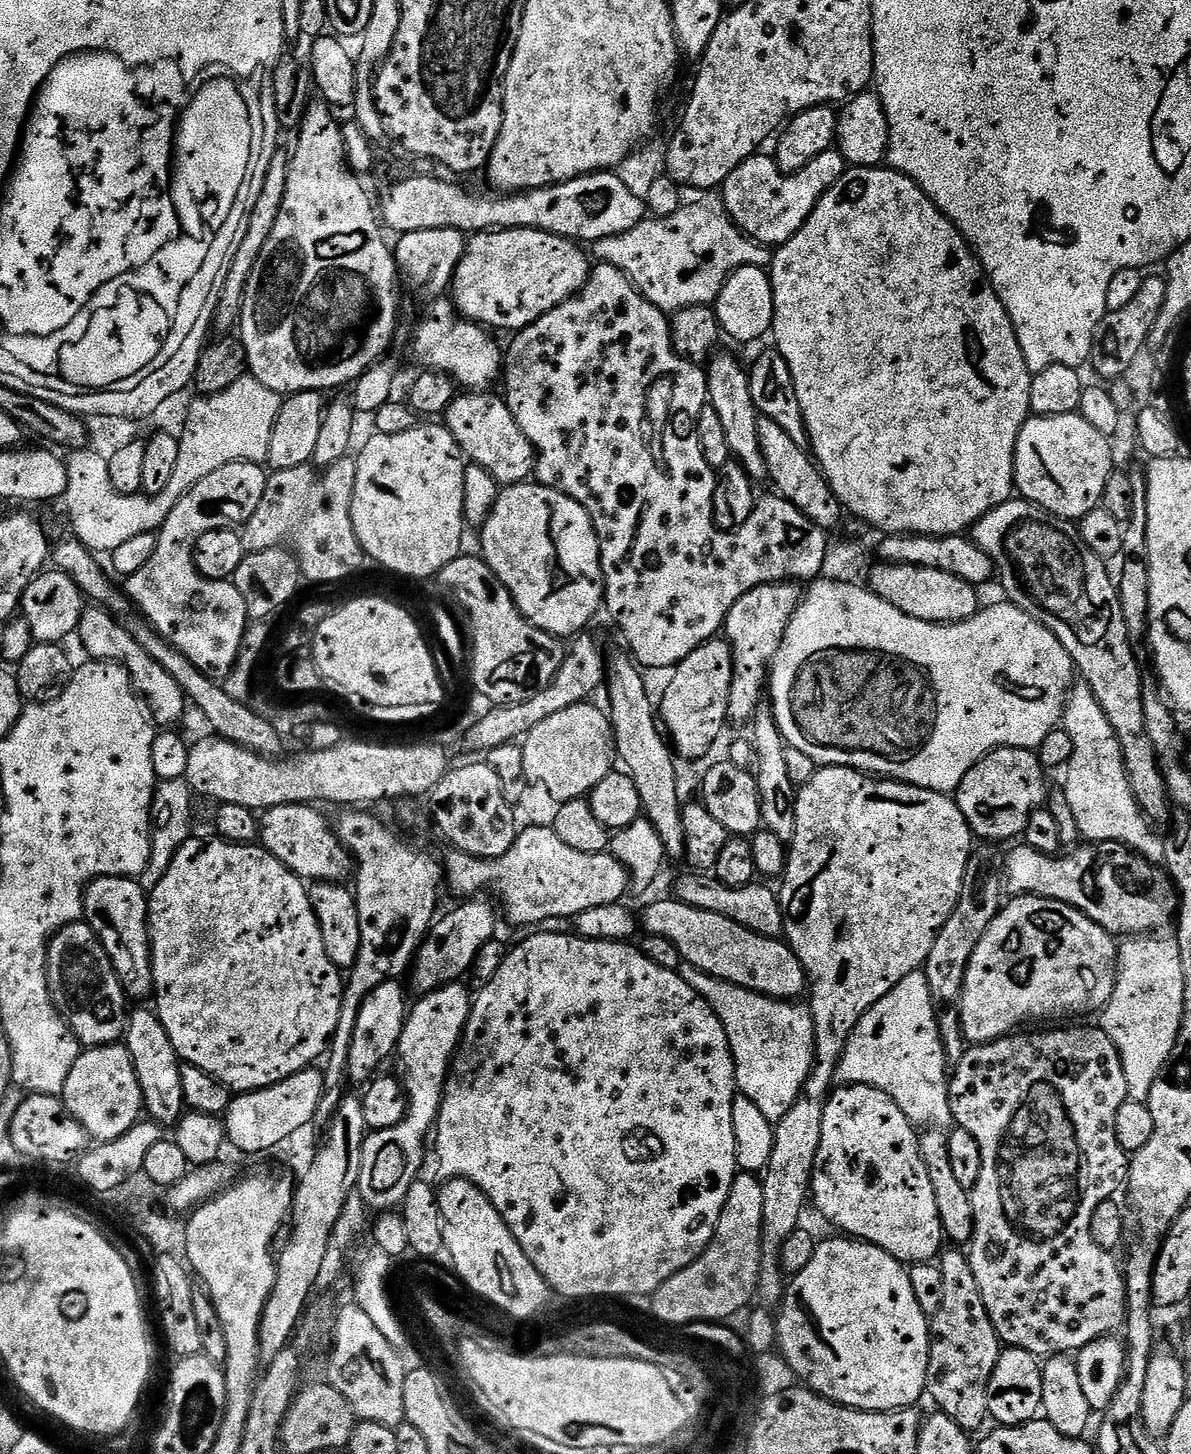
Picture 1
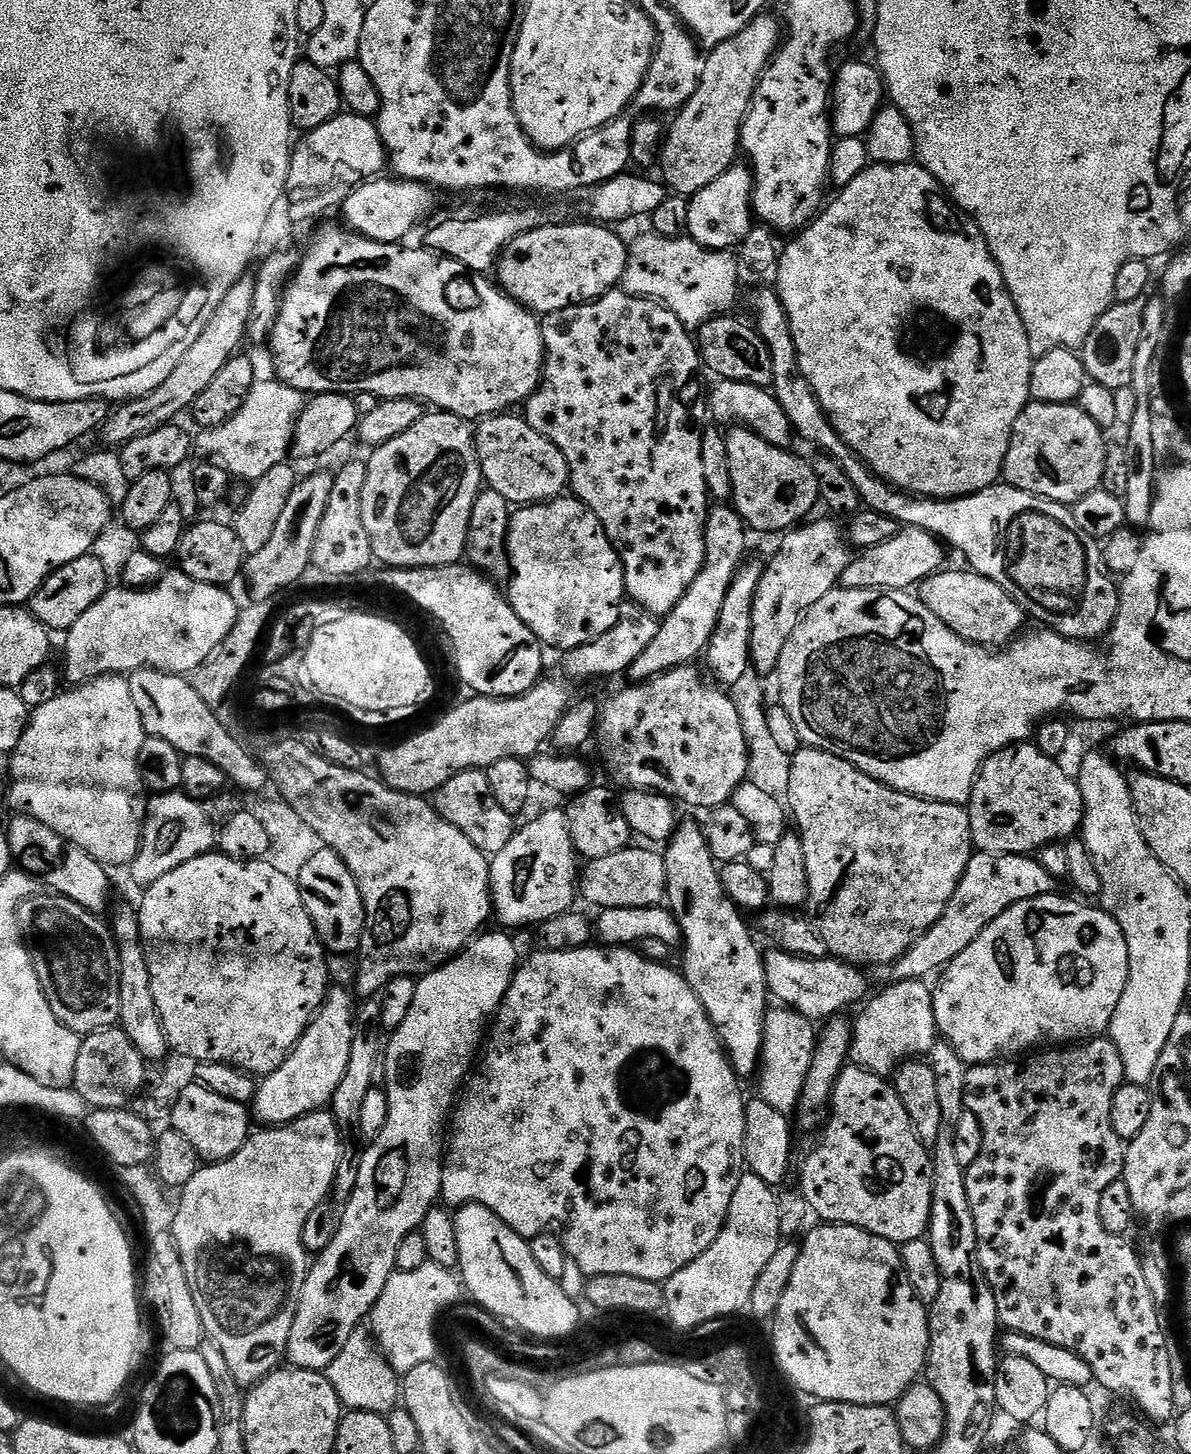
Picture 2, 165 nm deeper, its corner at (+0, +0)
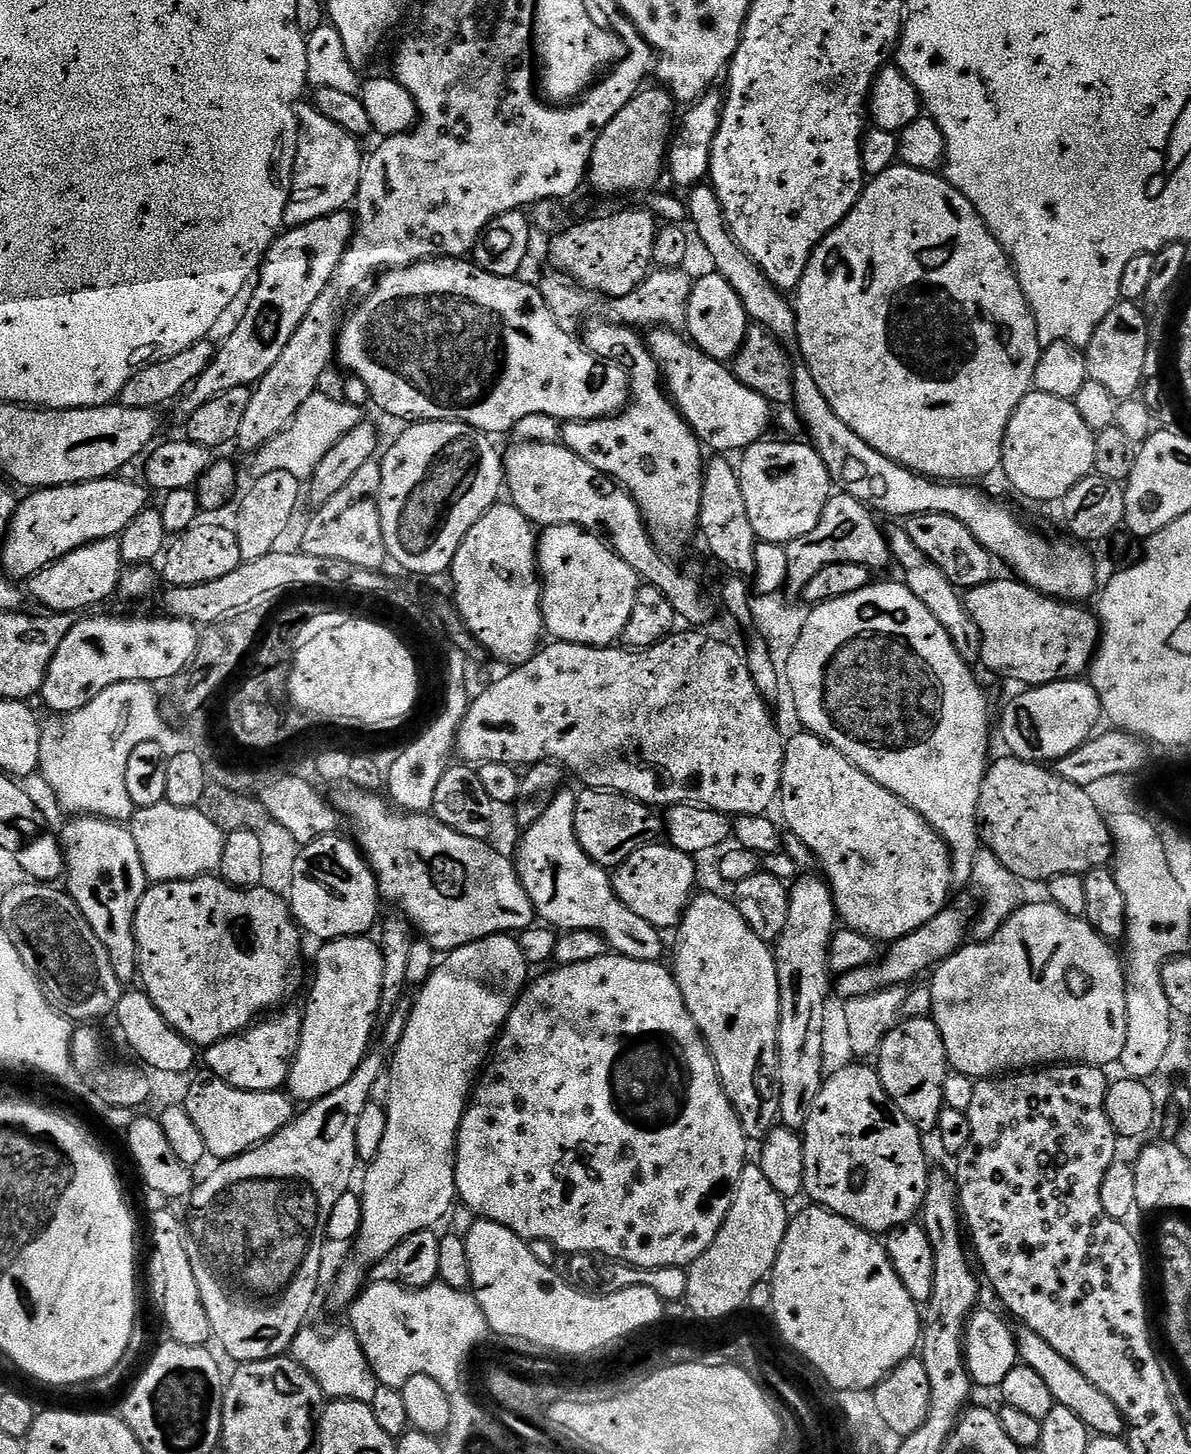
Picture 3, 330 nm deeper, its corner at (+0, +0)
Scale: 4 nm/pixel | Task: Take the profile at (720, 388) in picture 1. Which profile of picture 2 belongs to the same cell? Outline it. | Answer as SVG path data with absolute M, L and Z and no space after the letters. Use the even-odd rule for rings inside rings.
M729 427L724 441L730 458L731 503L749 529L783 534L813 515L812 507L818 504L820 491L816 469L809 461L807 464L795 456L795 451L770 446L748 428Z

